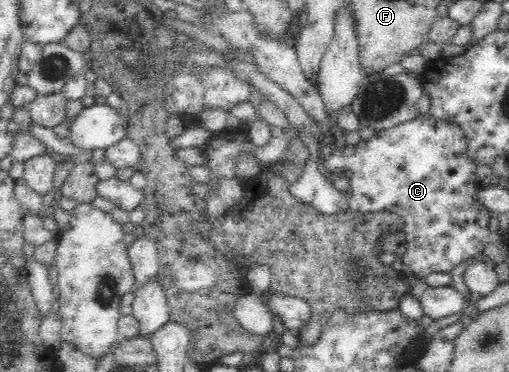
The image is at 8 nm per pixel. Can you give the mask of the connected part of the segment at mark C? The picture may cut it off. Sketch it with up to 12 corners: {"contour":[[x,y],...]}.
{"contour":[[418,116],[320,165],[392,212],[400,261],[446,273],[493,240],[457,123]]}

